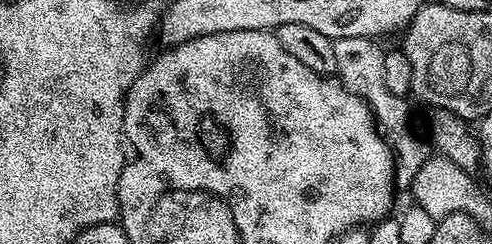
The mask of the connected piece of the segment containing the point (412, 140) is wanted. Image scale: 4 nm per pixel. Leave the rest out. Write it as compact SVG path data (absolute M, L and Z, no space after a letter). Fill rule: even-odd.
M340 37L333 40L336 51L337 76L349 93L356 94L370 107L382 138L394 157L394 183L399 192L407 192L416 175L430 158L427 142L414 131L412 111L407 98L392 95L385 82L385 48L375 38Z

